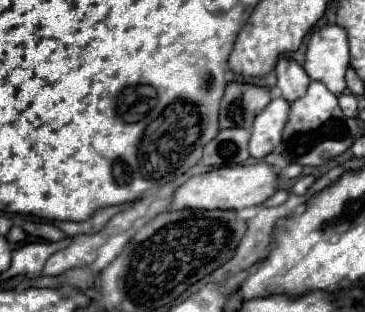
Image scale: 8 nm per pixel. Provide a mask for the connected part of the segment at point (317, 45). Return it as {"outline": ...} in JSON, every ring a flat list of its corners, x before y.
{"outline":[[333,24,315,30,305,52,305,72,311,80,323,82,335,96,345,92,345,70,349,66,347,32]]}

